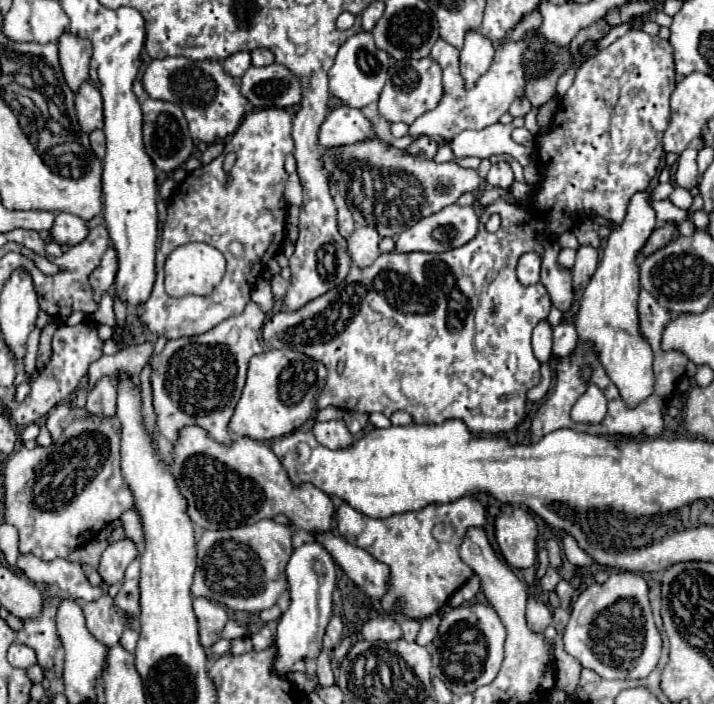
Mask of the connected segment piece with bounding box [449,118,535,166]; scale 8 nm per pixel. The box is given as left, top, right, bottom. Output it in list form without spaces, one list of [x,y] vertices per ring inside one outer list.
[[[515,118],[509,126],[493,124],[483,130],[463,130],[457,134],[449,146],[457,158],[477,156],[477,158],[489,158],[493,154],[511,154],[521,166],[535,164],[533,160],[533,148],[519,146],[511,140],[513,128],[523,126],[523,118]]]

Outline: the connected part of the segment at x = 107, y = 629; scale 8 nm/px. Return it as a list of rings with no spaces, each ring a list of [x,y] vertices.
[[[105,594],[97,602],[85,604],[83,614],[85,614],[87,628],[93,634],[93,638],[103,642],[107,648],[119,644],[119,638],[125,630],[125,624],[121,620],[121,616],[117,614],[111,596]]]

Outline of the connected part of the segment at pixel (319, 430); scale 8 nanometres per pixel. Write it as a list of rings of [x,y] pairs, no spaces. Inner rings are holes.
[[[315,420],[313,436],[327,448],[343,448],[353,442],[353,436],[347,430],[347,426],[337,420],[329,420],[329,422]]]

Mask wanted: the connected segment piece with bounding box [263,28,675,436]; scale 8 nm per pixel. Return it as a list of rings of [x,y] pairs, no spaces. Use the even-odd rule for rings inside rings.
[[[631,28],[625,36],[621,36],[621,38],[617,38],[609,48],[605,48],[605,50],[599,50],[599,52],[595,52],[593,56],[589,56],[587,58],[587,62],[577,70],[577,74],[575,74],[575,82],[573,82],[573,86],[567,90],[567,94],[561,98],[561,102],[559,102],[559,106],[557,106],[557,112],[555,112],[555,116],[553,116],[553,124],[551,124],[551,128],[549,128],[549,132],[545,132],[545,134],[539,134],[537,136],[537,140],[535,140],[535,144],[537,144],[537,170],[539,170],[539,174],[541,174],[541,180],[543,182],[539,182],[539,186],[537,186],[537,194],[539,194],[539,198],[533,202],[533,206],[529,204],[529,202],[507,202],[505,198],[499,198],[499,200],[495,200],[495,204],[491,204],[491,206],[487,206],[485,210],[483,210],[483,214],[481,214],[481,218],[479,218],[479,234],[471,240],[471,242],[467,242],[465,246],[461,246],[461,248],[453,248],[453,250],[449,250],[449,252],[443,252],[443,254],[423,254],[423,252],[409,252],[409,254],[401,254],[401,252],[389,252],[389,254],[381,254],[371,266],[367,266],[367,268],[357,268],[357,266],[351,266],[351,272],[347,274],[347,278],[339,284],[339,286],[335,286],[333,290],[329,290],[329,292],[325,292],[323,296],[319,296],[317,300],[313,300],[313,302],[309,302],[309,304],[305,304],[303,308],[299,308],[297,312],[287,312],[287,310],[283,310],[283,312],[277,312],[273,318],[269,318],[269,322],[265,322],[265,326],[263,326],[263,340],[265,340],[265,344],[269,346],[269,348],[277,348],[277,350],[281,350],[281,348],[291,348],[291,350],[299,350],[299,352],[303,352],[303,354],[307,354],[307,356],[311,356],[311,358],[315,358],[315,360],[319,360],[319,362],[323,362],[325,364],[325,368],[329,370],[329,376],[327,376],[327,384],[325,384],[325,388],[323,388],[323,392],[319,394],[319,398],[317,398],[317,408],[321,410],[321,408],[325,408],[325,406],[337,406],[337,408],[343,408],[343,410],[353,410],[353,412],[365,412],[365,414],[371,414],[371,412],[381,412],[381,414],[385,414],[385,416],[391,416],[393,412],[397,412],[397,410],[405,410],[405,412],[409,412],[411,416],[413,416],[413,420],[417,422],[417,424],[441,424],[441,422],[445,422],[445,420],[461,420],[461,422],[465,422],[465,426],[469,428],[469,432],[473,432],[473,434],[487,434],[487,436],[497,436],[497,434],[501,434],[501,432],[509,432],[509,430],[513,430],[517,424],[519,424],[519,420],[523,418],[523,414],[525,414],[525,394],[527,394],[527,390],[529,388],[533,388],[533,386],[537,386],[539,384],[539,380],[541,380],[541,374],[539,374],[539,360],[535,358],[535,354],[533,354],[533,350],[531,350],[531,332],[533,332],[533,328],[541,322],[541,320],[545,320],[547,318],[547,314],[549,314],[549,310],[551,310],[551,302],[549,302],[549,294],[547,294],[547,290],[545,290],[545,286],[521,286],[519,284],[519,280],[515,278],[515,262],[525,254],[525,252],[537,252],[539,256],[543,254],[543,244],[537,240],[537,234],[543,234],[545,238],[549,238],[549,230],[551,230],[551,238],[555,236],[555,240],[563,234],[563,232],[569,232],[569,230],[573,230],[573,226],[575,226],[575,218],[577,218],[577,212],[587,212],[587,210],[591,210],[591,212],[597,212],[601,218],[605,218],[605,220],[613,220],[613,222],[621,222],[623,218],[625,218],[625,210],[627,210],[627,202],[629,202],[629,198],[631,198],[631,194],[635,194],[635,192],[639,192],[639,190],[645,190],[649,184],[651,184],[651,180],[655,178],[655,174],[657,174],[657,166],[659,166],[659,162],[661,162],[661,154],[663,154],[663,144],[661,144],[661,138],[663,138],[663,132],[665,132],[665,128],[669,126],[669,120],[671,120],[671,108],[669,108],[669,98],[671,98],[671,94],[673,94],[673,90],[675,90],[675,68],[673,68],[673,58],[671,58],[671,44],[667,42],[667,40],[661,40],[659,36],[651,36],[651,34],[647,34],[645,30],[641,30],[641,28]],[[601,60],[621,60],[621,64],[623,64],[623,68],[621,68],[621,74],[617,72],[615,74],[615,78],[607,78],[607,80],[611,80],[613,84],[615,84],[615,92],[603,92],[603,96],[615,96],[615,98],[611,98],[611,100],[615,100],[615,104],[613,106],[589,106],[589,114],[587,114],[587,110],[583,110],[583,100],[581,100],[581,84],[587,84],[587,80],[589,80],[589,84],[593,84],[593,78],[595,78],[595,84],[601,84]],[[491,214],[499,214],[501,216],[501,228],[495,232],[495,234],[489,234],[487,230],[485,230],[485,222],[489,220],[489,216]],[[339,362],[343,362],[343,372],[339,373],[337,370],[337,366]]]

